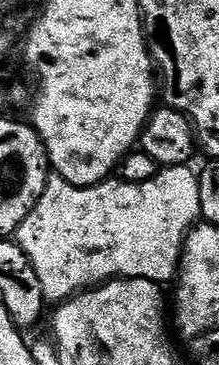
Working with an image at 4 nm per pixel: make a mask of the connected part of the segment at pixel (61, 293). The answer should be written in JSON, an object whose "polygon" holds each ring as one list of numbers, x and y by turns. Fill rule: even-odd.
{"polygon":[[189,165,167,166,159,169,158,174,152,180,144,180,140,184,132,184,131,182,123,182,121,180,107,180,105,182,98,182,94,186,73,186,68,180,51,176,46,181,44,196,40,196,36,208,32,208,32,212,28,212,28,216,20,224,16,235,18,246,24,248,28,260,32,260,32,268,36,268,36,276,40,276,40,288,44,292,47,303,61,304,67,302,74,295,80,294,84,290,101,286,103,282,116,278,143,278,144,280,152,280,159,284,173,283,177,279,182,264,182,249,186,243,186,238,191,230,194,229,199,219,202,218,200,184,198,183,199,175,197,173,193,174,190,169]]}

